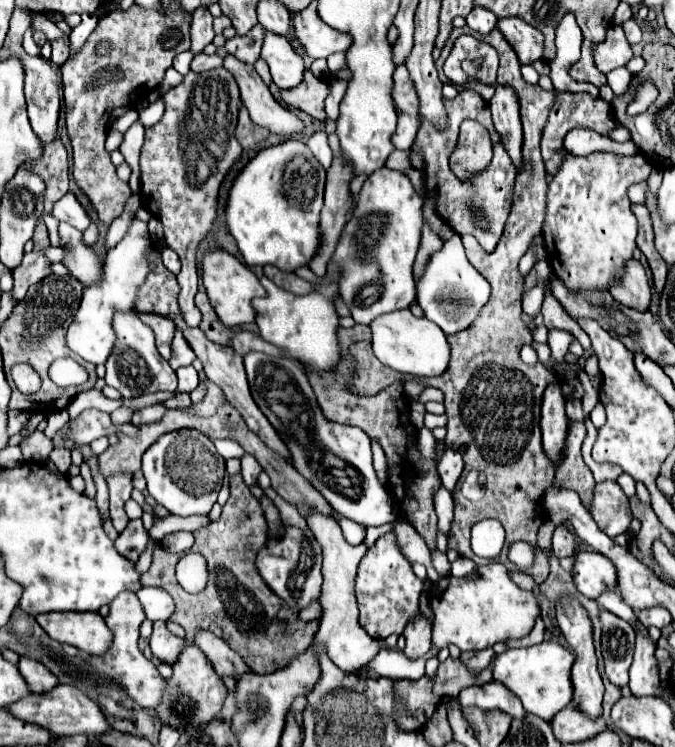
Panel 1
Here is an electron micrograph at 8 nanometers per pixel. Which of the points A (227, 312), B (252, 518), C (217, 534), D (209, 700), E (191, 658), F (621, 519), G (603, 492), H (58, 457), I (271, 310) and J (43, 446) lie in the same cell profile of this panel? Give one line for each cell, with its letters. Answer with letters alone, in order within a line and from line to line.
A
B C
D E
F G
H
I
J

